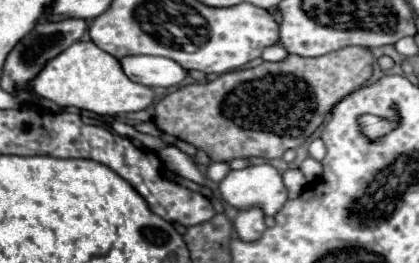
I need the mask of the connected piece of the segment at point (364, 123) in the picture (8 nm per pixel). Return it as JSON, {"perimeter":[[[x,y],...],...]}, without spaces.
{"perimeter":[[[378,115],[358,117],[358,125],[362,129],[362,135],[366,135],[370,141],[376,141],[376,139],[384,137],[386,133],[390,133],[390,129],[396,129],[398,121],[400,121],[400,117],[396,117],[396,119],[384,119]]]}

